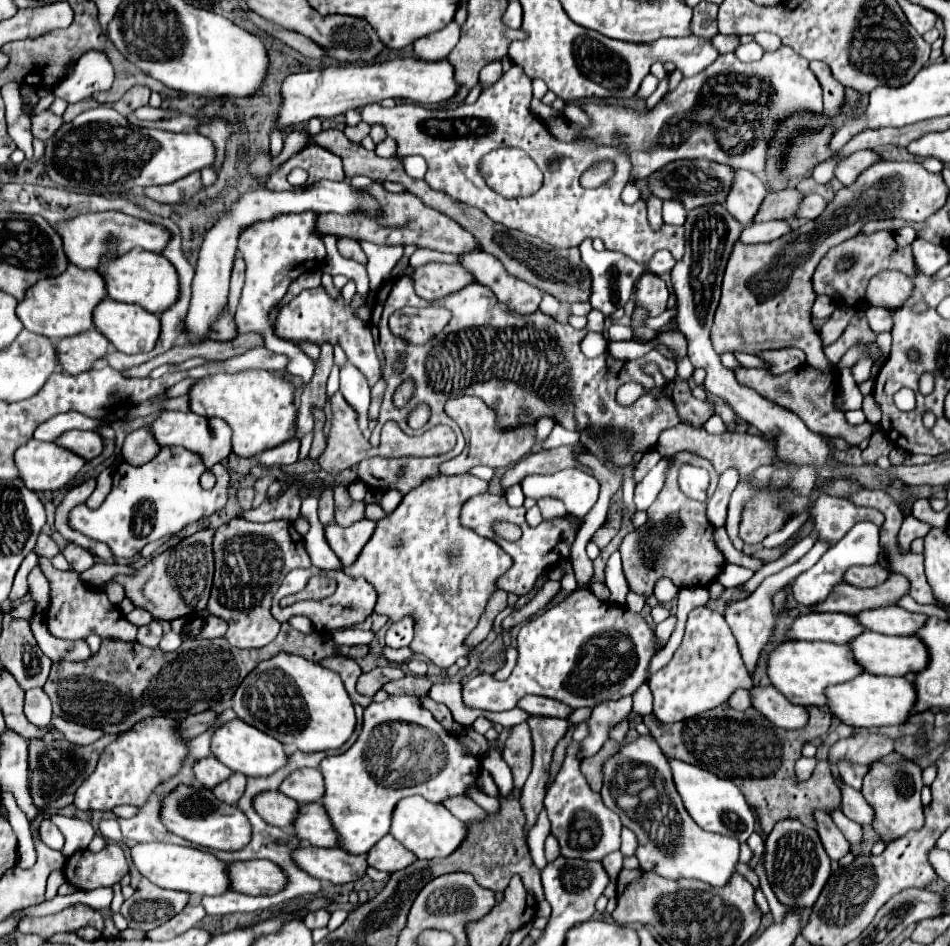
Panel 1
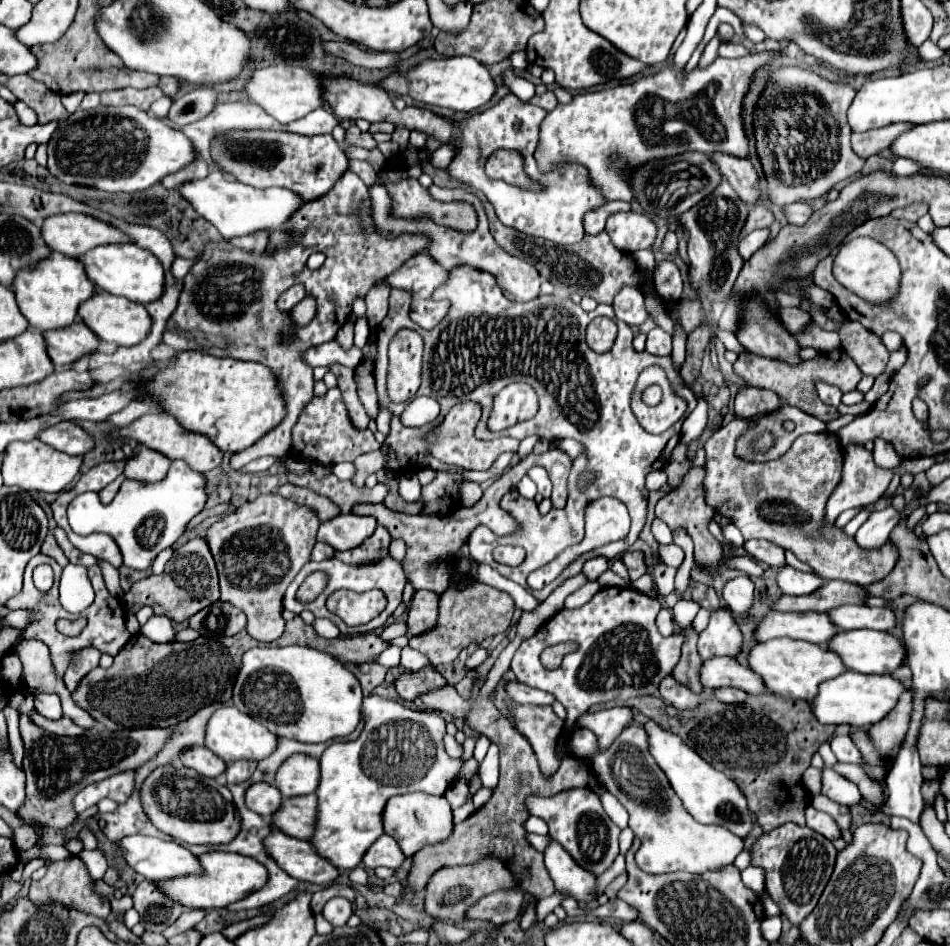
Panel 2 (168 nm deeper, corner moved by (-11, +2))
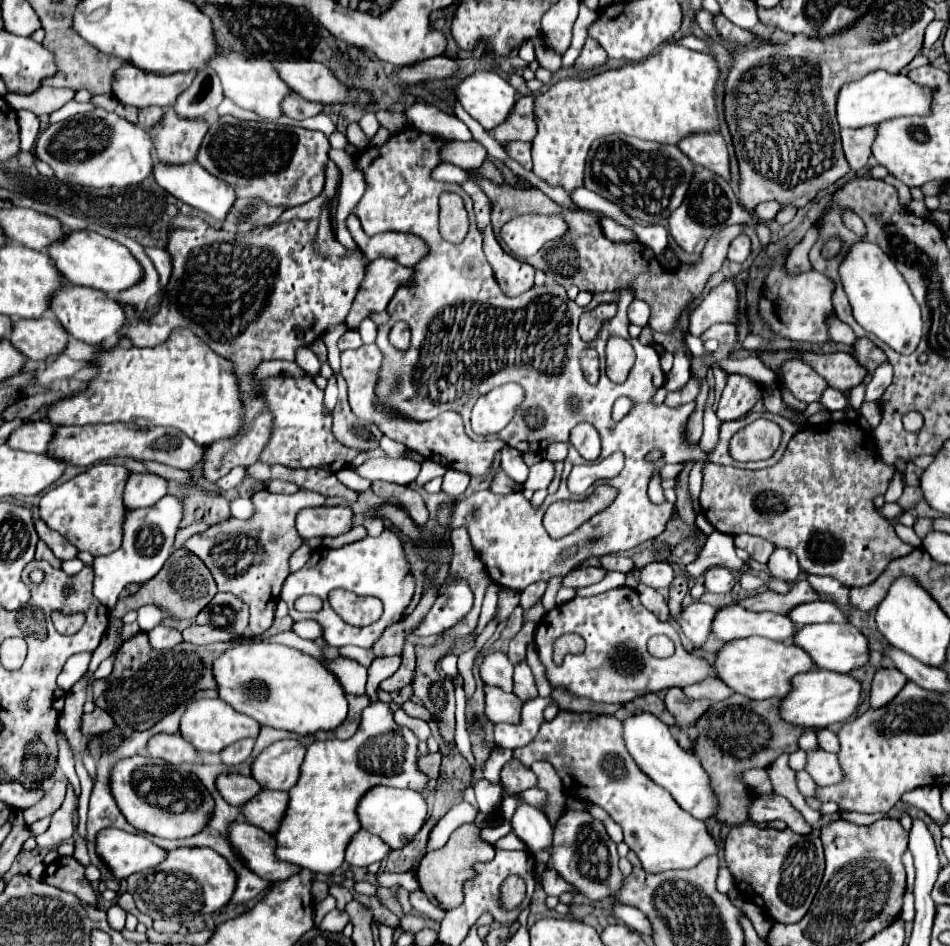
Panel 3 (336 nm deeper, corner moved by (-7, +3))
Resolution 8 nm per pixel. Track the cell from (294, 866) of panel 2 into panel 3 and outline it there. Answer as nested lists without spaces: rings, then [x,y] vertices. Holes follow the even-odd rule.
[[[235,820],[229,824],[227,838],[247,868],[267,882],[285,880],[301,870],[297,866],[289,866],[289,862],[277,862],[277,858],[273,858],[273,838],[257,826]]]

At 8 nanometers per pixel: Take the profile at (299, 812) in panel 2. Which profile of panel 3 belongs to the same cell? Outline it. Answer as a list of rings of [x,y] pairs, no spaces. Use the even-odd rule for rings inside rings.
[[[261,790],[241,808],[241,814],[249,824],[265,832],[273,832],[277,828],[277,822],[281,822],[281,814],[285,814],[287,804],[289,804],[287,792]]]

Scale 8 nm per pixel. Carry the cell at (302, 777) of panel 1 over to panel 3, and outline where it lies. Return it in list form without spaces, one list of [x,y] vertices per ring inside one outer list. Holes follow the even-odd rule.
[[[279,740],[267,746],[251,762],[251,776],[265,790],[291,790],[297,782],[297,772],[305,756],[305,746],[299,740]]]

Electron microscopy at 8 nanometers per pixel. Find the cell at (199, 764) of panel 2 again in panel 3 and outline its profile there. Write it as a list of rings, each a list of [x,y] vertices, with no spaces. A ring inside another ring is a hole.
[[[157,734],[147,742],[147,754],[153,758],[161,758],[173,766],[181,762],[197,762],[199,752],[189,746],[179,734]]]

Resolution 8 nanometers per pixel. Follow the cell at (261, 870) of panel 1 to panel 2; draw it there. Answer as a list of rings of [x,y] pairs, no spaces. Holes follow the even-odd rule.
[[[213,851],[213,853],[199,855],[199,859],[201,859],[201,865],[205,867],[205,875],[187,875],[185,879],[169,879],[165,883],[157,883],[167,895],[177,899],[185,907],[197,907],[197,909],[207,909],[207,911],[221,909],[221,907],[227,907],[229,903],[243,899],[245,895],[253,891],[259,891],[261,887],[265,887],[269,879],[267,869],[255,859],[249,859],[245,855]]]

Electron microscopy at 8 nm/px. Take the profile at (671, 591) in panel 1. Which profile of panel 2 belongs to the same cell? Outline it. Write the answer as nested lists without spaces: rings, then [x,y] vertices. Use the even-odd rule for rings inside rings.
[[[659,545],[657,553],[659,553],[659,557],[663,559],[663,563],[667,567],[675,567],[677,569],[683,563],[683,549],[677,547],[677,545]]]

